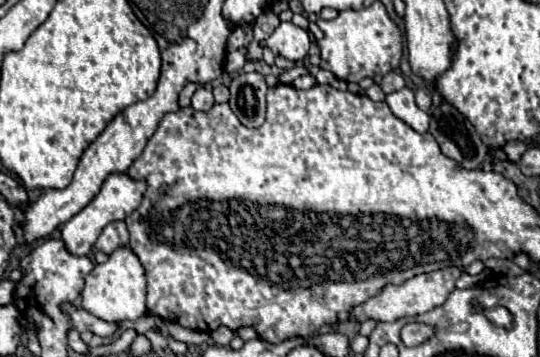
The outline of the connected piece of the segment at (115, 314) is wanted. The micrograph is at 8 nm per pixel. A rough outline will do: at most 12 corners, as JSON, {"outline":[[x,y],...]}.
{"outline":[[129,247],[85,277],[81,307],[117,323],[147,315],[145,269]]}

